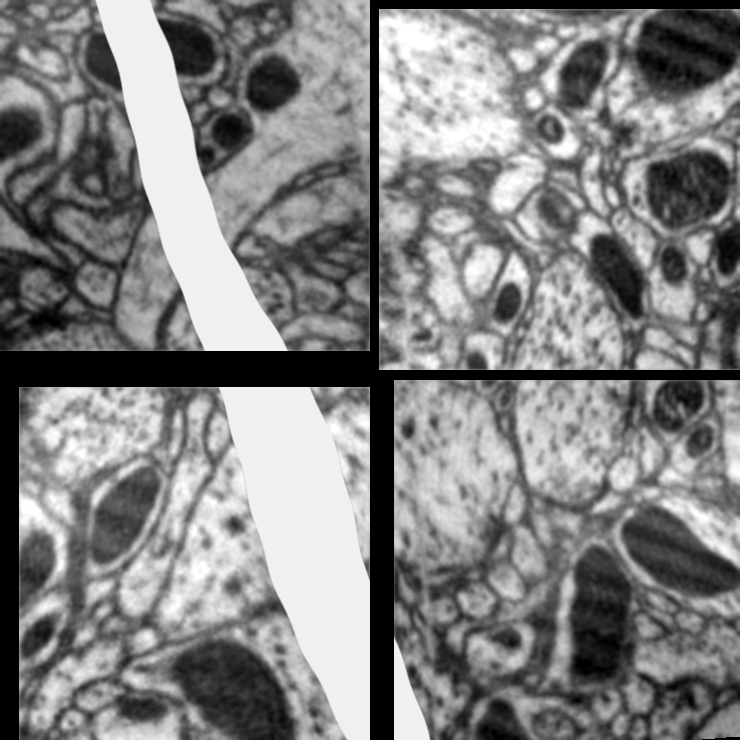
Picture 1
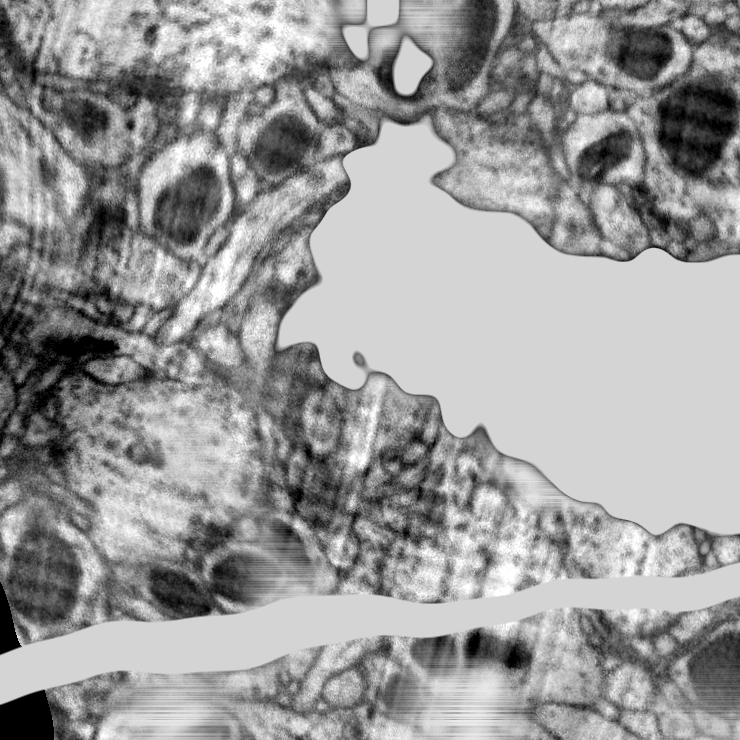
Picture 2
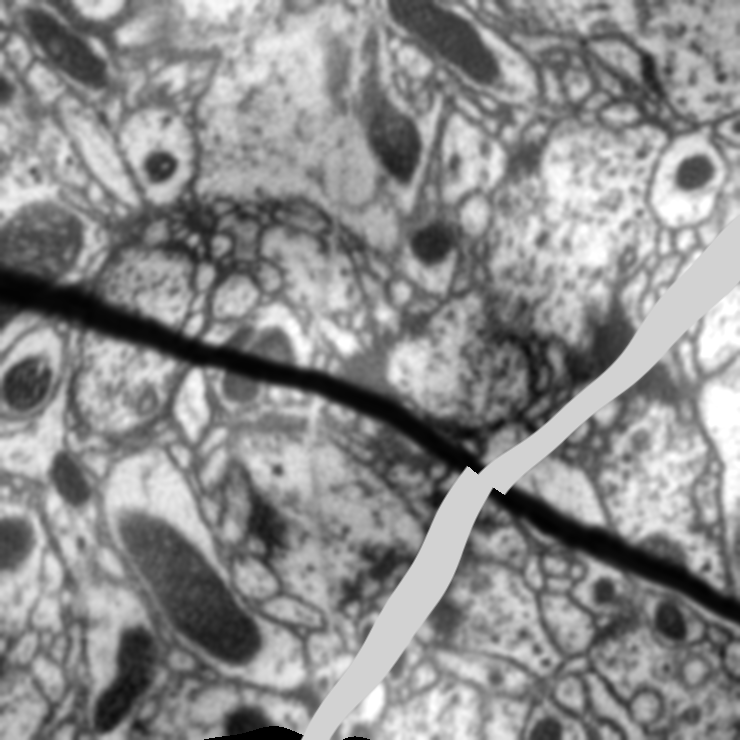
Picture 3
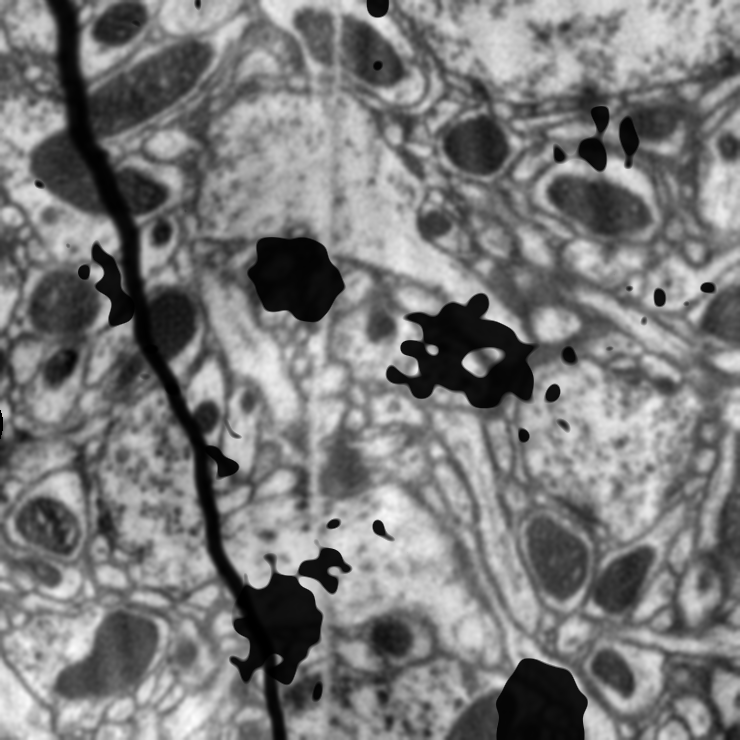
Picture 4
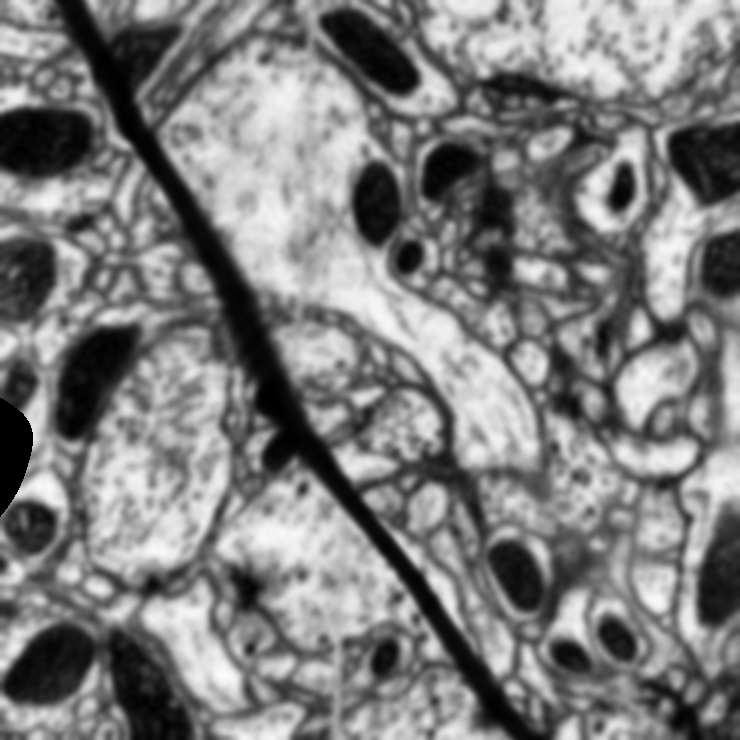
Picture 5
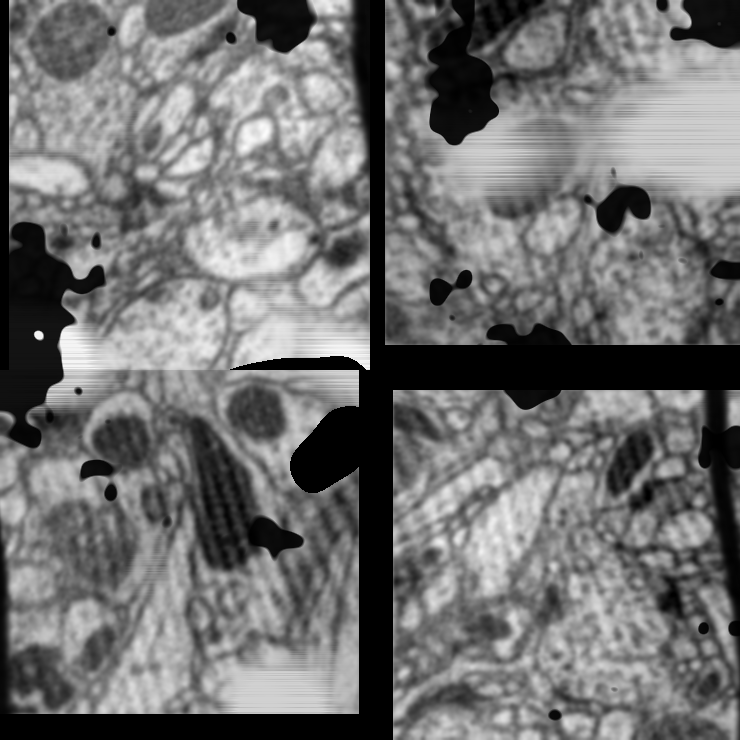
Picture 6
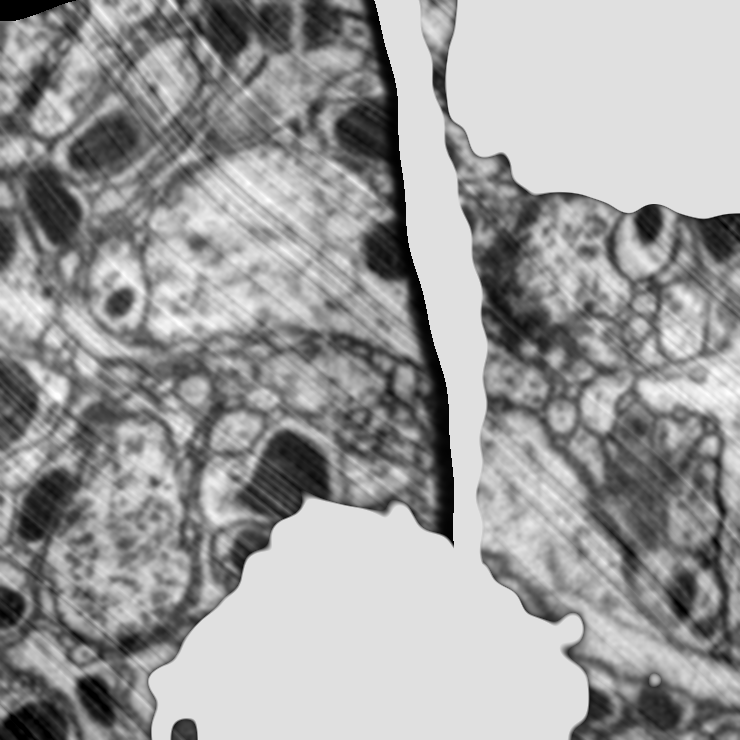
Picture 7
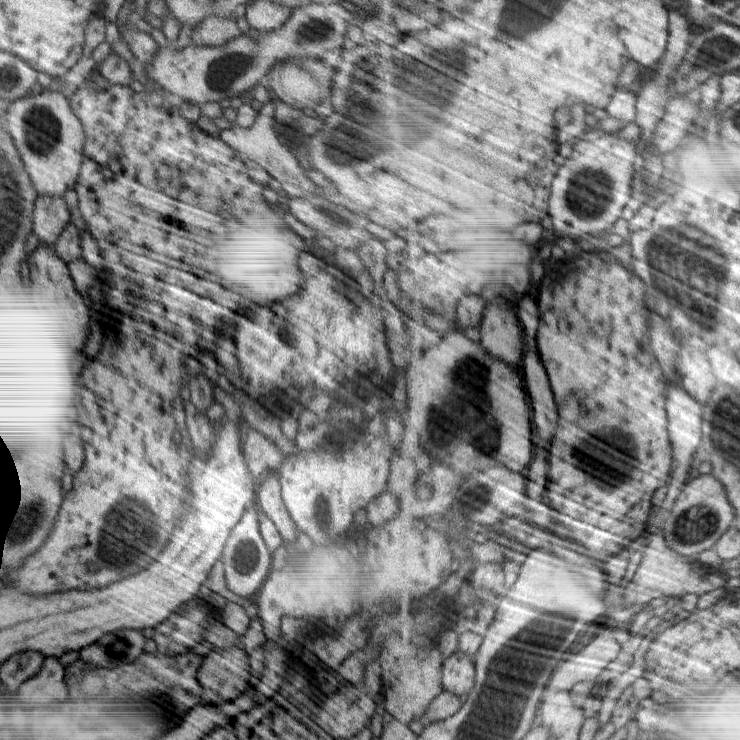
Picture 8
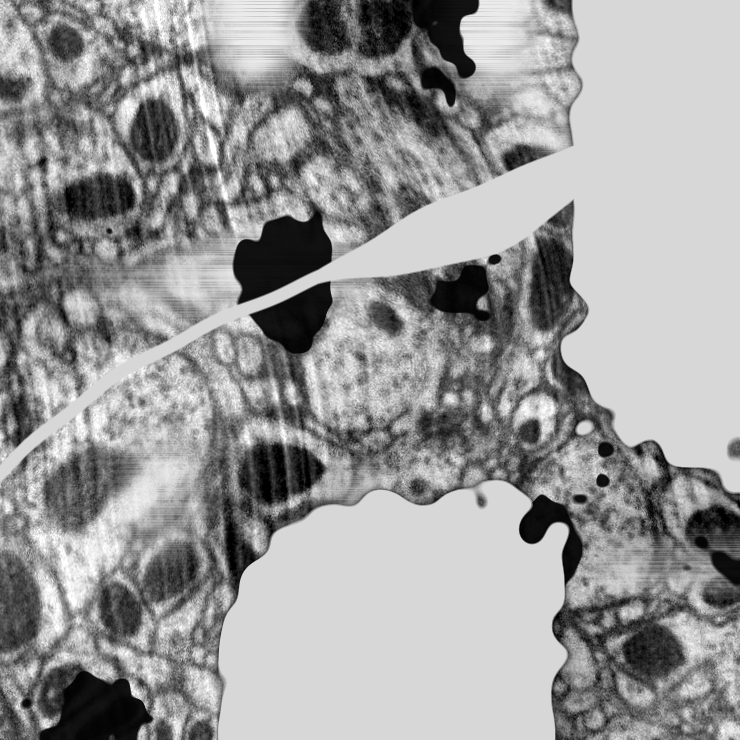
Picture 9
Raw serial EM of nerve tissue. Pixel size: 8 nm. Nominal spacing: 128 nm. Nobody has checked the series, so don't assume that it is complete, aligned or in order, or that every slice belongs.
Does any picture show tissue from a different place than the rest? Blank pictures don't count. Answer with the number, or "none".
6

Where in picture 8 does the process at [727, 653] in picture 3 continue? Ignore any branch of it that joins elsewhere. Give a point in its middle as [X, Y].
[48, 687]

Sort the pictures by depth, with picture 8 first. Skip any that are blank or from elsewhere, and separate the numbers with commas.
8, 3, 7, 5, 1, 4, 2, 9

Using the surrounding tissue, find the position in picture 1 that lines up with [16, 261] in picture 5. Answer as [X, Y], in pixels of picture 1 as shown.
[688, 174]

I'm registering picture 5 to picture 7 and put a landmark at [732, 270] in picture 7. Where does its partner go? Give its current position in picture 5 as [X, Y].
[715, 216]

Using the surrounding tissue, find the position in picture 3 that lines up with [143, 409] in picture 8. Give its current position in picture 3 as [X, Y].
[632, 448]

